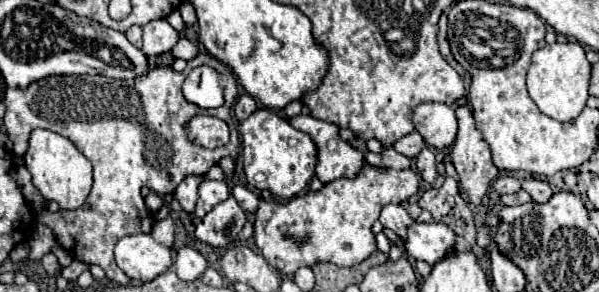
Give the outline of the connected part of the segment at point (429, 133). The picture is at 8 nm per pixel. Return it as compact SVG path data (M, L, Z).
M423 103L413 111L413 125L429 147L443 149L457 137L455 111L443 103Z

